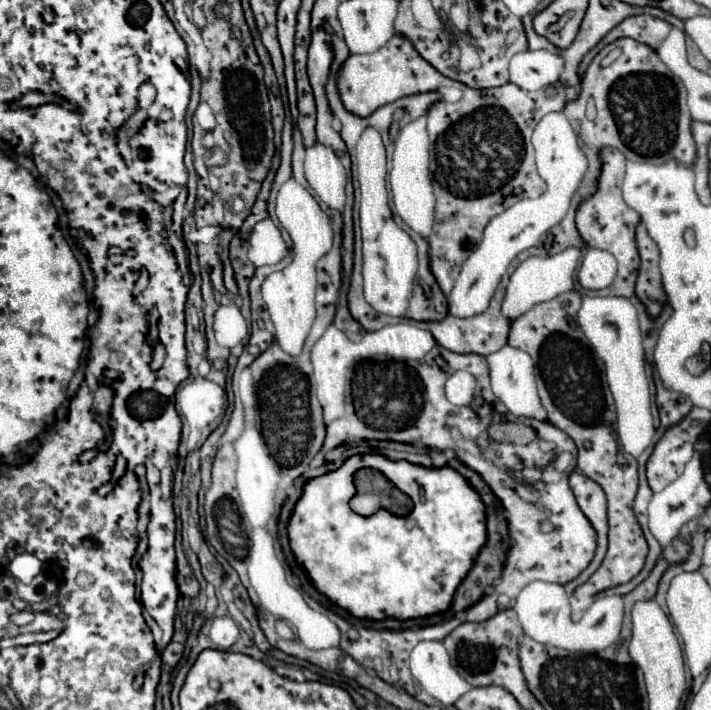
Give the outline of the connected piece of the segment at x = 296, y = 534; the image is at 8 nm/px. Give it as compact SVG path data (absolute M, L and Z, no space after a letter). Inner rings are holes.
M365 454L351 456L339 470L309 480L293 510L287 530L297 562L307 568L317 590L337 606L345 608L357 618L367 620L411 620L445 612L451 606L457 586L467 576L479 550L487 542L487 516L479 494L457 470L447 466L423 468L405 460L393 462L381 454ZM359 468L373 468L383 472L401 492L413 500L413 512L409 516L393 516L385 510L379 510L367 518L355 514L349 508L349 500L353 498L351 490L355 490L353 474Z

